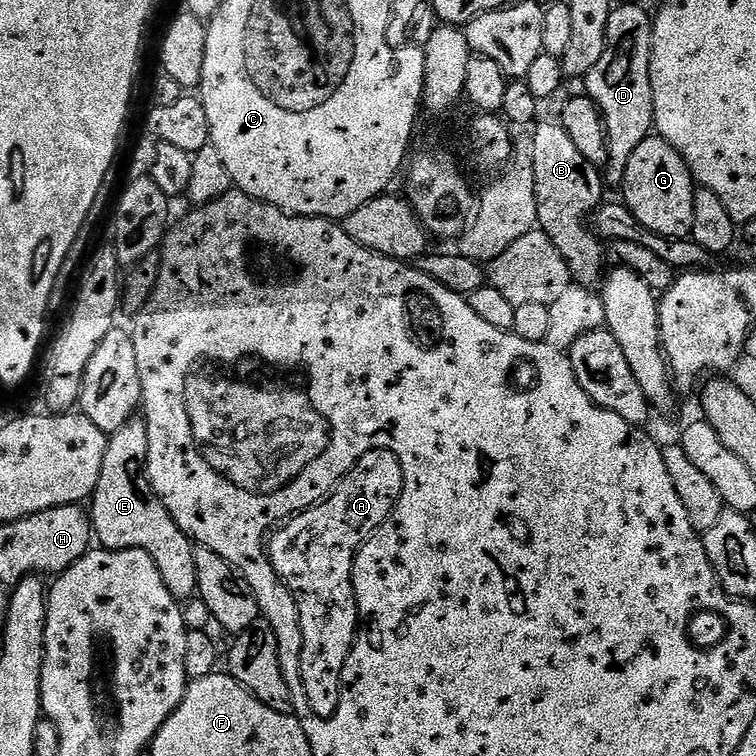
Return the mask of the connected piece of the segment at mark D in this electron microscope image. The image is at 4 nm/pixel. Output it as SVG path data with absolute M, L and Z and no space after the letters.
M617 3L606 26L606 50L602 59L583 77L588 87L585 88L586 95L595 102L604 119L608 143L606 180L609 185L623 185L630 154L634 154L634 150L638 150L644 139L654 132L654 90L650 86L653 19L653 13L648 13L640 4Z

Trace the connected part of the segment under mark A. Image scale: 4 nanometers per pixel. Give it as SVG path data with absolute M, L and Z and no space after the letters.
M375 448L337 481L324 500L289 517L269 537L269 560L296 602L297 656L304 700L308 709L323 720L332 717L340 705L342 670L359 631L352 580L356 551L388 519L403 488L401 460L389 448Z

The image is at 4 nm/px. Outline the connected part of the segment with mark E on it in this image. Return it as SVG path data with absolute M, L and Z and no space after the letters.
M133 418L122 426L122 430L108 437L106 458L102 458L102 474L90 497L92 530L101 549L121 552L124 548L140 548L150 554L172 597L183 602L197 595L196 548L154 494L144 473L147 466L146 426L143 419Z

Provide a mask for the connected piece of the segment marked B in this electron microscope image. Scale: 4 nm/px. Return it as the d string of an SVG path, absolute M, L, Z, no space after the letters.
M545 123L535 125L537 128L532 136L530 150L534 194L537 196L536 223L539 231L544 232L554 242L562 258L566 258L573 281L585 286L596 286L606 275L605 245L589 224L592 213L605 199L606 180L601 169L590 163L582 155L582 150L578 150L578 146L574 146L574 141L564 129L563 123Z

